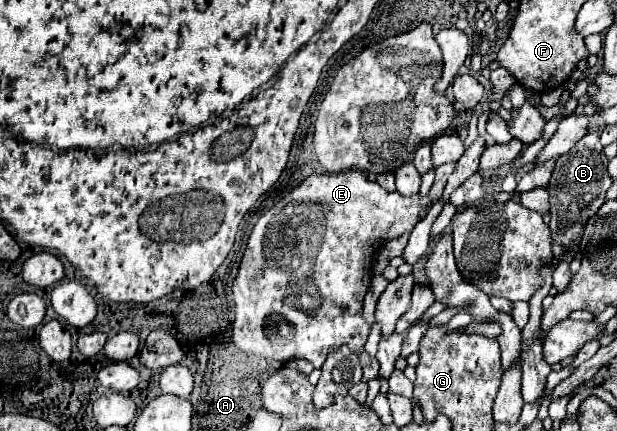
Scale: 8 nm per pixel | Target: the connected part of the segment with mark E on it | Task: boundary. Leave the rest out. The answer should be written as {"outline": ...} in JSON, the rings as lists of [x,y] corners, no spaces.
{"outline":[[[454,162],[438,166],[436,180],[426,196],[402,196],[400,192],[388,192],[360,170],[308,176],[276,206],[264,212],[250,234],[238,276],[232,284],[236,304],[236,334],[232,328],[234,344],[250,354],[260,354],[272,360],[304,358],[314,368],[320,368],[328,352],[342,344],[358,354],[370,334],[370,326],[362,316],[362,300],[373,276],[372,254],[380,242],[412,232],[420,212],[440,200],[446,180],[454,168]]]}

